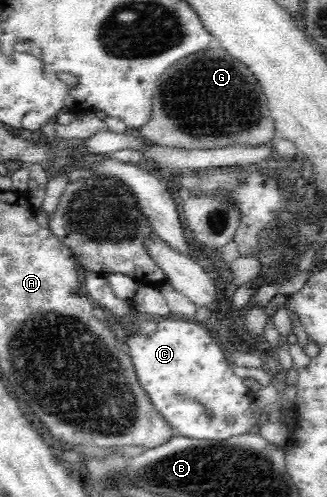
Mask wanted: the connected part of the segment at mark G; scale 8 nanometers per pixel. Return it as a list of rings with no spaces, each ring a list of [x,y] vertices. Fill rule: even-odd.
[[[215,39],[207,51],[189,55],[164,71],[151,95],[150,123],[138,134],[159,145],[213,149],[249,146],[273,151],[279,140],[268,99],[255,74],[227,55]]]

